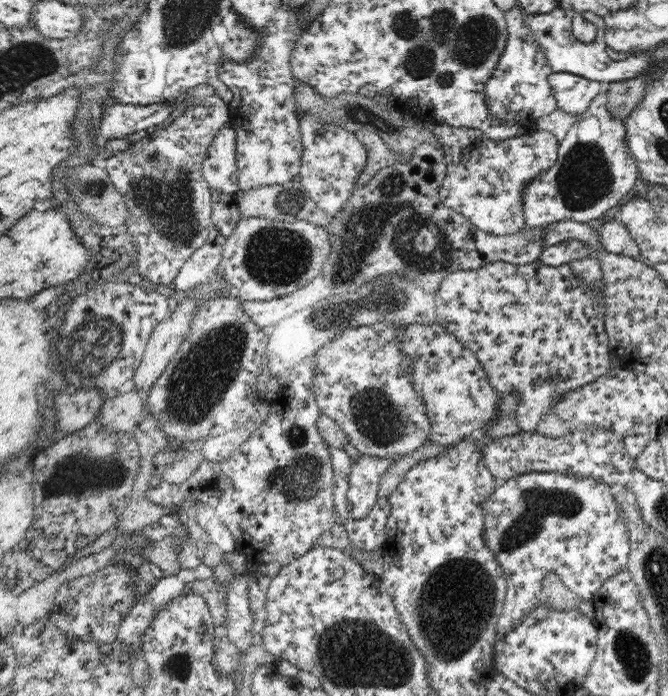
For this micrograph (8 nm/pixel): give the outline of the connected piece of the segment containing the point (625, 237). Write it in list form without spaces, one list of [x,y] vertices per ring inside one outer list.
[[[606,216],[596,224],[596,231],[601,234],[601,244],[607,252],[643,260],[637,243],[621,222]]]

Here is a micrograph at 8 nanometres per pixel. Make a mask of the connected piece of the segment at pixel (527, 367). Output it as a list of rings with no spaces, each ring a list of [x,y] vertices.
[[[537,260],[515,265],[494,261],[477,269],[447,274],[434,299],[436,322],[476,355],[498,398],[496,418],[477,435],[482,450],[503,430],[536,431],[544,412],[551,410],[562,396],[581,387],[586,389],[590,382],[611,369],[602,291],[588,287],[569,264],[546,266]]]

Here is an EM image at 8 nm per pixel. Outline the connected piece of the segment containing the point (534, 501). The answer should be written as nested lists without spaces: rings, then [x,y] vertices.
[[[529,472],[498,483],[494,492],[482,503],[485,517],[483,539],[502,567],[507,583],[505,604],[497,625],[501,640],[516,629],[538,605],[540,580],[546,572],[556,572],[560,580],[584,601],[591,601],[602,589],[602,582],[627,568],[629,537],[625,515],[615,499],[614,489],[589,477],[560,472]]]

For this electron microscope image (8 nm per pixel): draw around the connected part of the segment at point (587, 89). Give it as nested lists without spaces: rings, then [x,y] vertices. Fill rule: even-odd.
[[[550,73],[558,109],[580,116],[588,108],[591,100],[600,94],[605,87],[595,80],[588,80],[570,73]]]

